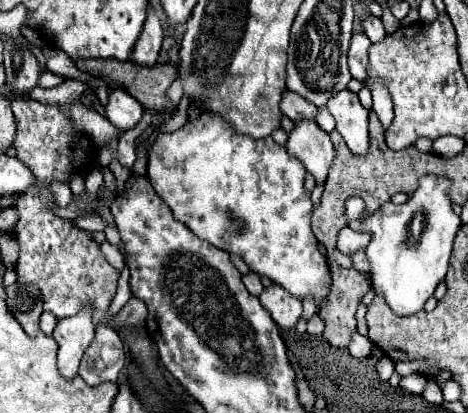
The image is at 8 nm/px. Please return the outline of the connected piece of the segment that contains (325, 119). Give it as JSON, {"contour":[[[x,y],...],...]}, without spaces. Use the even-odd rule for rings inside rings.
{"contour":[[[321,107],[321,109],[319,109],[315,123],[317,123],[323,131],[327,131],[327,133],[331,133],[331,131],[335,129],[335,121],[333,121],[331,113],[327,113],[327,109],[325,109],[325,107]]]}

